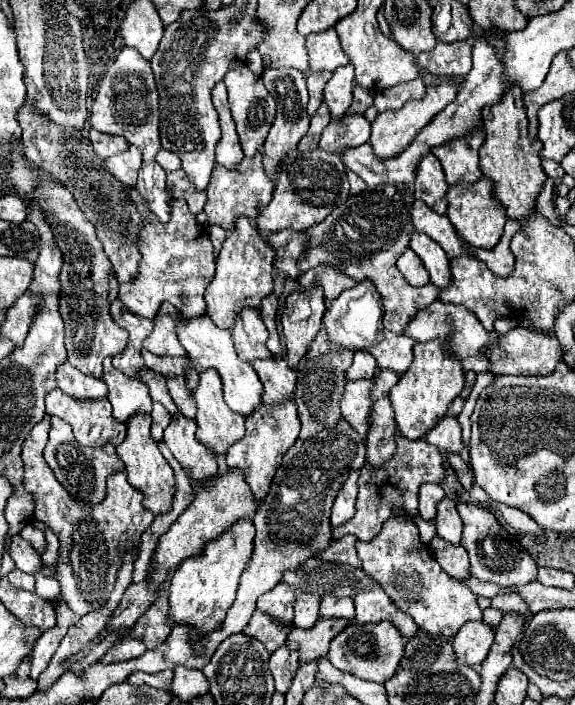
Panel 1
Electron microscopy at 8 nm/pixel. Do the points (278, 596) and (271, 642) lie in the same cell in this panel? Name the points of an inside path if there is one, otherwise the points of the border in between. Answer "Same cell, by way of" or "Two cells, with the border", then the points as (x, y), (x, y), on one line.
Two cells, with the border (256, 609), (260, 609), (260, 612), (265, 612), (266, 616), (271, 616), (274, 620), (276, 620), (277, 623), (286, 625), (291, 624), (293, 622)

